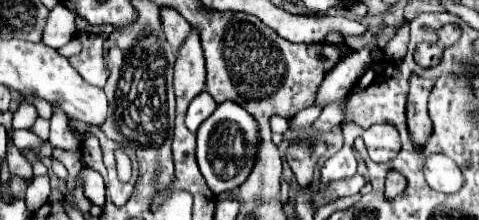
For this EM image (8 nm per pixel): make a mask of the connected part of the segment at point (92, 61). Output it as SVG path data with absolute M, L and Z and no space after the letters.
M76 18L76 36L82 42L82 52L70 56L68 62L88 82L104 88L108 80L108 68L104 64L104 40L114 32L114 26L90 26L84 18Z

